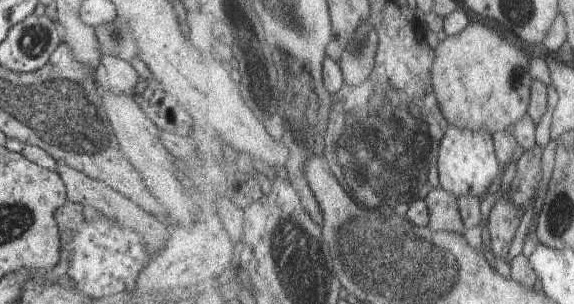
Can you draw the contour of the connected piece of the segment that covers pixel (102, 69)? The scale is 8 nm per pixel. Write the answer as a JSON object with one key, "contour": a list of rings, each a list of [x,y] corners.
{"contour":[[[102,56],[94,73],[94,82],[96,88],[109,90],[113,94],[129,95],[134,92],[138,77],[130,62],[117,56]]]}

